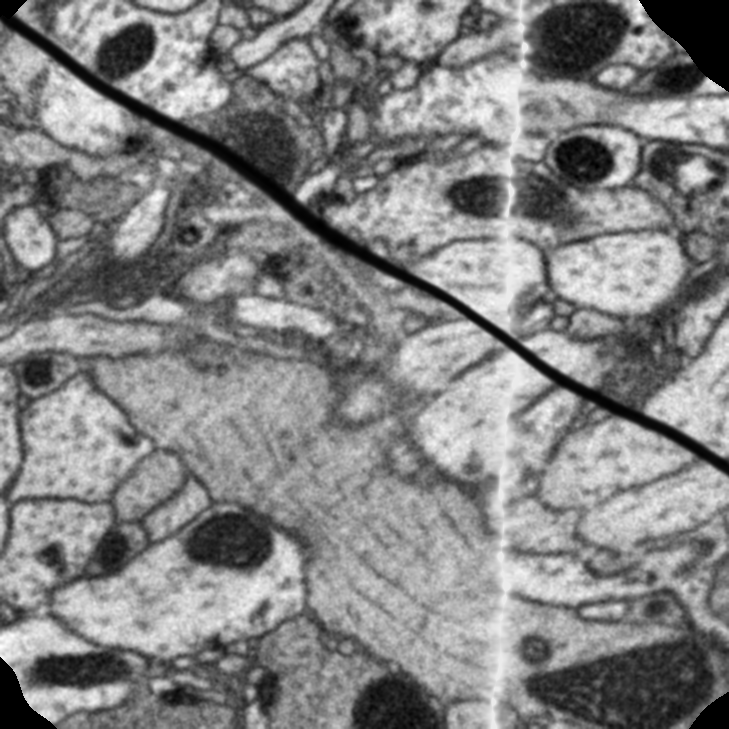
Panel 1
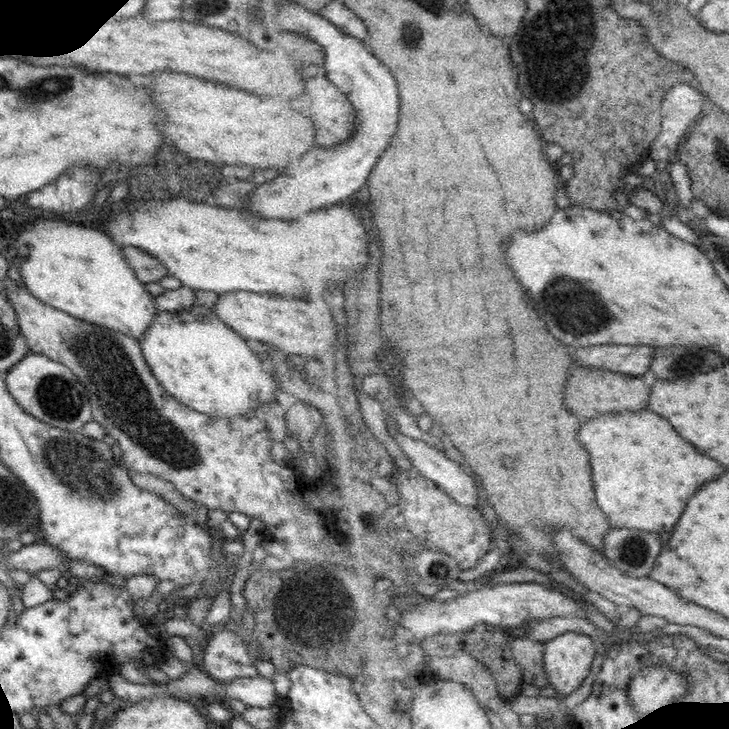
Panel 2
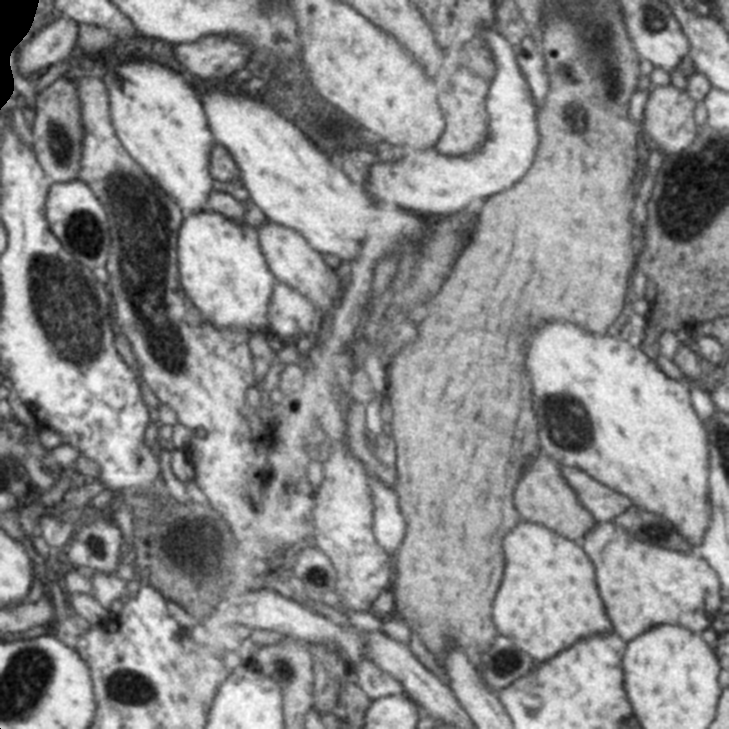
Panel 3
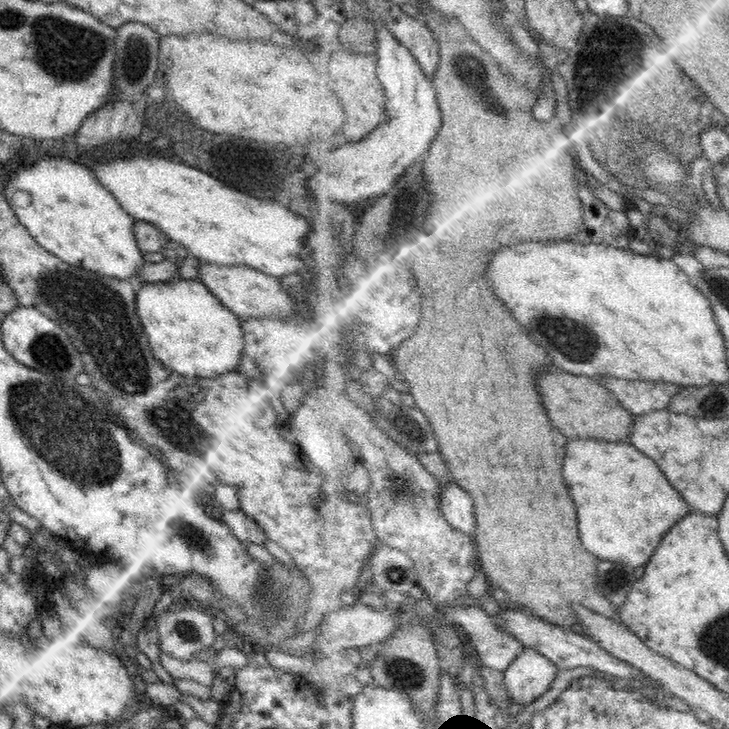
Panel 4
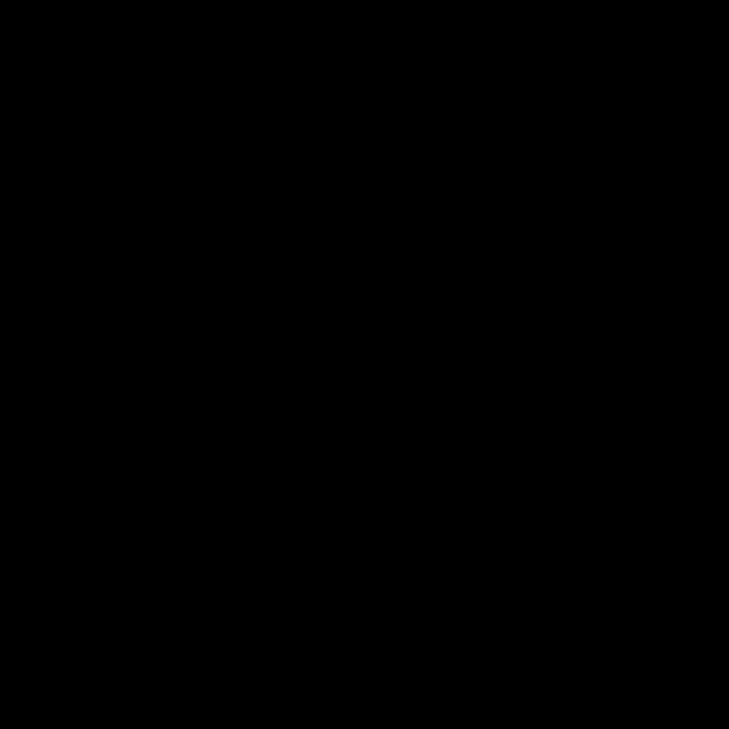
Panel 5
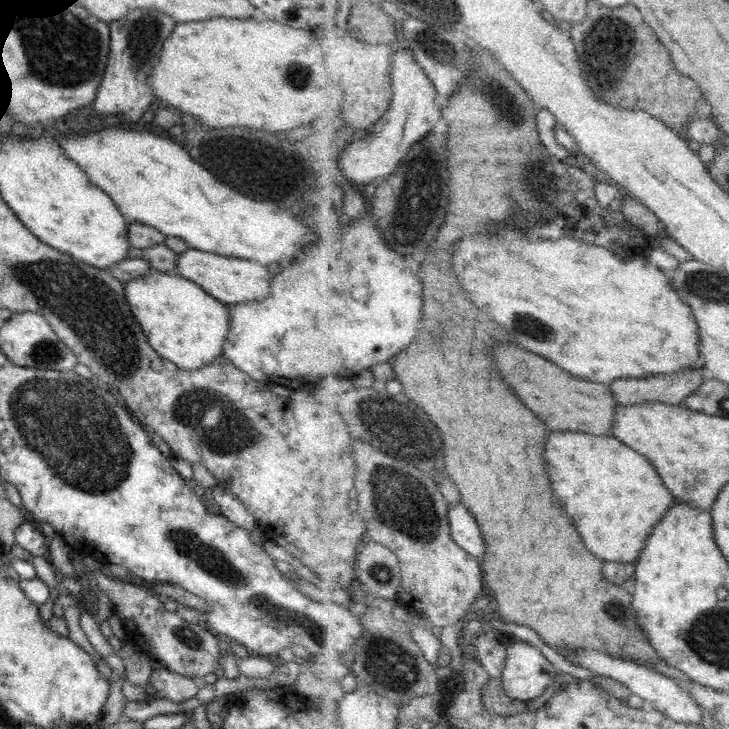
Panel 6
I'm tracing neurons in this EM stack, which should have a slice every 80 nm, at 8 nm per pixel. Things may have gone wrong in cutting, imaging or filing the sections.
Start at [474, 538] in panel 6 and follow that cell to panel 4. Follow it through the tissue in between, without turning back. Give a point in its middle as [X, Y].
[457, 505]

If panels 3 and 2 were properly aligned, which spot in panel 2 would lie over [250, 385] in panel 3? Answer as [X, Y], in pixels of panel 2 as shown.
[277, 441]

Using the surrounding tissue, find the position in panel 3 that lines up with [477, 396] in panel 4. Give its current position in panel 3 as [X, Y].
[453, 438]

